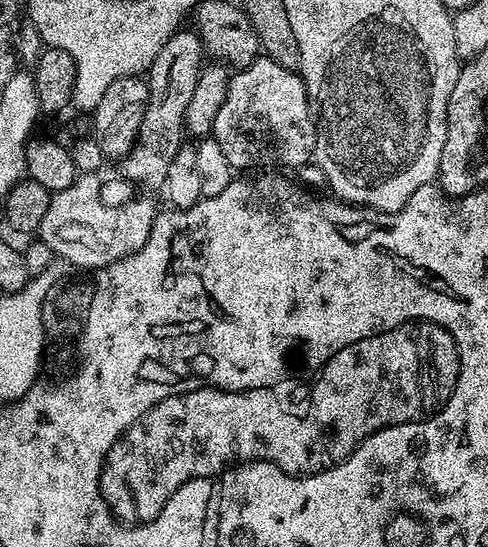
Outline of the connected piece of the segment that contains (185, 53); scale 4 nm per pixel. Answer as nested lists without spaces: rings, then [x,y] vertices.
[[[192,29],[176,31],[166,41],[166,45],[159,50],[151,70],[155,73],[160,72],[157,75],[152,73],[147,76],[148,104],[146,113],[142,117],[142,129],[136,138],[136,144],[130,149],[130,153],[126,153],[123,159],[119,160],[119,178],[127,179],[133,185],[140,187],[142,185],[156,187],[156,189],[163,188],[166,173],[170,173],[170,164],[174,161],[178,149],[185,142],[186,109],[205,59],[206,52],[200,46],[200,39],[195,30]]]

